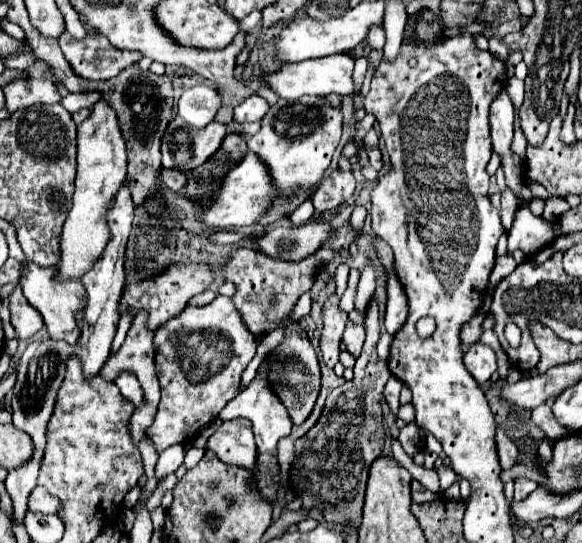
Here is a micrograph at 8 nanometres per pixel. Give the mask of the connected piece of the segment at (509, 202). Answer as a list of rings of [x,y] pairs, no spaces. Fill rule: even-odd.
[[[503,192],[501,194],[501,220],[503,220],[505,230],[509,230],[511,226],[513,212],[515,212],[515,196],[511,192]]]

